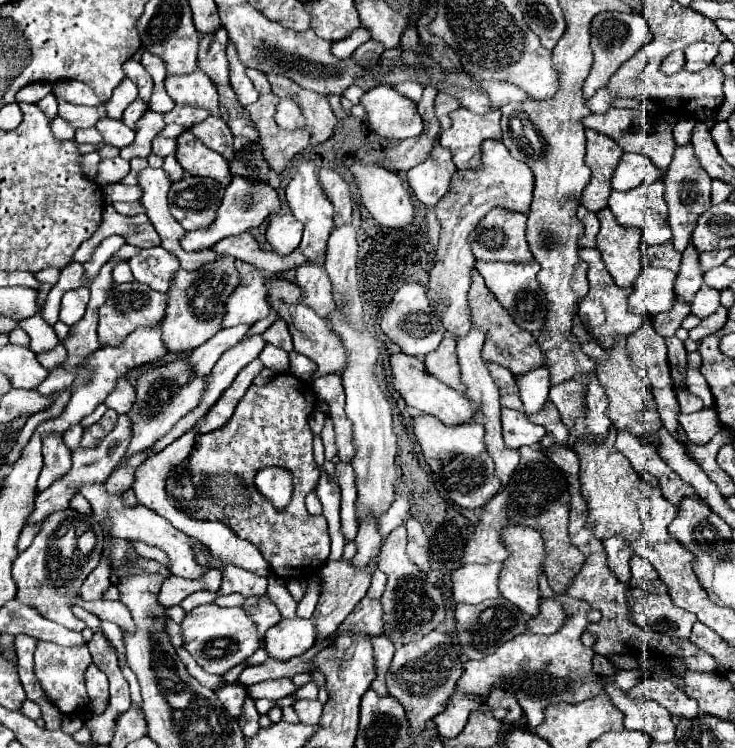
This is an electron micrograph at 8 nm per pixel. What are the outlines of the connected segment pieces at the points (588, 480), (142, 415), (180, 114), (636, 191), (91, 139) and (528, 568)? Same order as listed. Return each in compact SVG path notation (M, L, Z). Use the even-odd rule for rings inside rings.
M610 428L610 434L602 444L584 444L576 442L574 452L580 458L580 490L582 498L588 504L588 520L586 528L598 538L606 540L610 536L622 536L634 550L636 550L636 538L642 536L642 514L638 502L646 498L646 484L634 472L632 464L622 456L616 446L616 428Z
M176 360L172 364L154 368L148 366L136 384L136 402L132 406L132 410L128 412L128 416L132 418L132 442L128 446L126 458L142 452L146 448L150 448L158 438L162 438L186 412L190 412L192 408L198 406L200 396L204 392L204 378L196 378L192 374L192 366L188 366L186 360Z
M176 106L172 112L164 114L164 122L166 124L180 124L186 130L190 130L194 124L200 124L202 120L206 120L210 114L202 108L192 108L192 106Z
M662 170L662 176L658 180L654 180L654 184L638 184L638 188L632 188L630 192L612 190L610 200L608 200L608 208L612 210L618 224L622 224L626 228L638 228L642 232L644 244L664 244L664 242L672 240L670 226L666 224L668 206L664 202L664 174L666 174L666 170Z
M88 128L88 130L76 130L76 136L74 136L76 142L88 142L88 144L100 144L102 142L102 136L96 128Z
M518 524L502 528L502 542L506 544L506 548L510 548L510 556L508 556L508 560L504 560L502 576L498 578L498 590L506 600L516 604L522 612L536 616L538 606L540 606L538 578L542 574L542 562L546 556L544 554L544 542L536 530L526 528L526 526L518 526Z

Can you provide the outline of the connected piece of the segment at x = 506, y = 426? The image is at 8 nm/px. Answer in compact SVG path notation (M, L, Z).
M502 408L502 436L508 448L530 446L542 440L546 430L538 424L532 424L524 412Z

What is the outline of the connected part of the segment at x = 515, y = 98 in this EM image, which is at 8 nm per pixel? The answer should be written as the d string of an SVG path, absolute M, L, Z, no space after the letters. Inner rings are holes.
M478 80L478 84L490 96L494 110L498 110L500 106L504 106L508 102L522 102L522 100L528 98L528 94L522 92L520 88L516 88L514 84L506 84L506 82L486 82L486 80Z

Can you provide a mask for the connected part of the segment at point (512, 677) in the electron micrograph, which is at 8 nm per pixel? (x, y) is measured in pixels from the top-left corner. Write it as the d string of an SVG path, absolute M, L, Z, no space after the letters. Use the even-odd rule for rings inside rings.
M558 594L556 600L562 600L562 604L566 604L566 612L570 612L570 616L566 616L566 624L562 624L556 634L540 636L526 632L514 640L508 640L494 654L488 654L482 660L468 660L464 664L464 674L456 684L456 692L488 696L490 688L494 686L514 692L530 728L536 728L544 720L544 708L550 704L578 704L600 694L602 686L598 684L598 676L592 670L594 650L582 644L582 632L588 626L586 614L592 610L592 606L566 594Z

